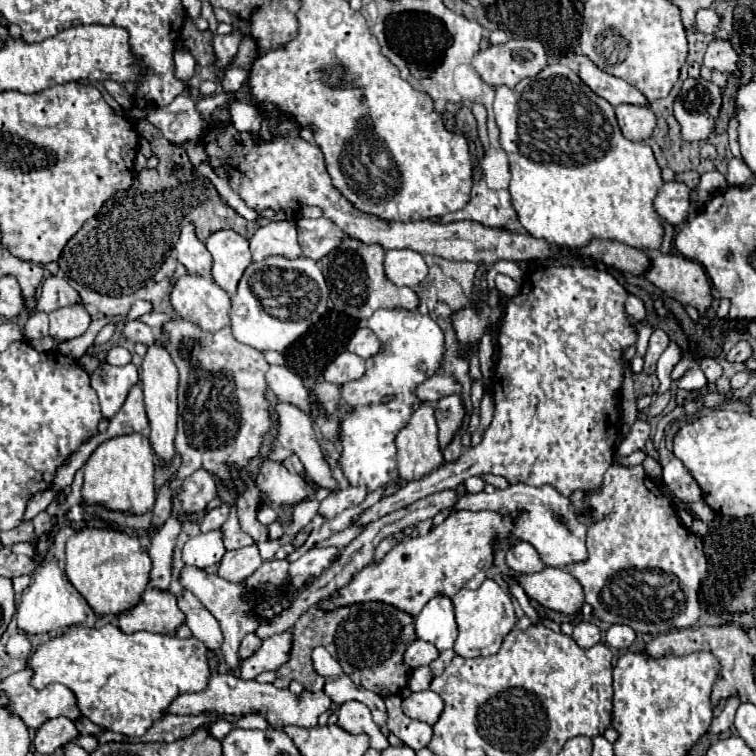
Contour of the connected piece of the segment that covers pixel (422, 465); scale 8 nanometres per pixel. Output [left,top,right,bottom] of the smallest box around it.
[396,401,444,479]

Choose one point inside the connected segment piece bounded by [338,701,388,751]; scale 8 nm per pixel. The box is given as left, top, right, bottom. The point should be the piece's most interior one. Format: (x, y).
(355, 717)

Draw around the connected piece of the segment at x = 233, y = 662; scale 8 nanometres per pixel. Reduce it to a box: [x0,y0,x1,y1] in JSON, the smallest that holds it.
[180,565,264,669]

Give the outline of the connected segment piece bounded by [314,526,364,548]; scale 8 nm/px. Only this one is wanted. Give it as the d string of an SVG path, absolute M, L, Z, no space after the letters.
M350 526L347 529L338 532L331 536L330 538L315 544L315 547L329 547L329 546L336 546L336 547L346 547L352 540L354 540L362 531L364 527L356 527Z

